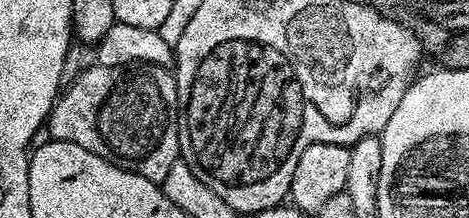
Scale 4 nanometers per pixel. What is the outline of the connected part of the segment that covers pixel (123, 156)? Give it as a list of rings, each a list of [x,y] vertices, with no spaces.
[[[95,63],[93,66],[87,66],[82,72],[79,72],[77,78],[68,85],[65,85],[64,91],[54,101],[54,109],[50,112],[48,121],[48,133],[51,140],[63,140],[64,142],[76,142],[76,146],[84,146],[92,154],[104,158],[109,164],[114,164],[118,168],[123,168],[129,172],[140,174],[148,178],[154,184],[161,185],[164,178],[168,178],[168,170],[179,163],[180,153],[178,151],[178,82],[175,73],[169,67],[160,64],[125,64],[124,66],[104,66]]]

